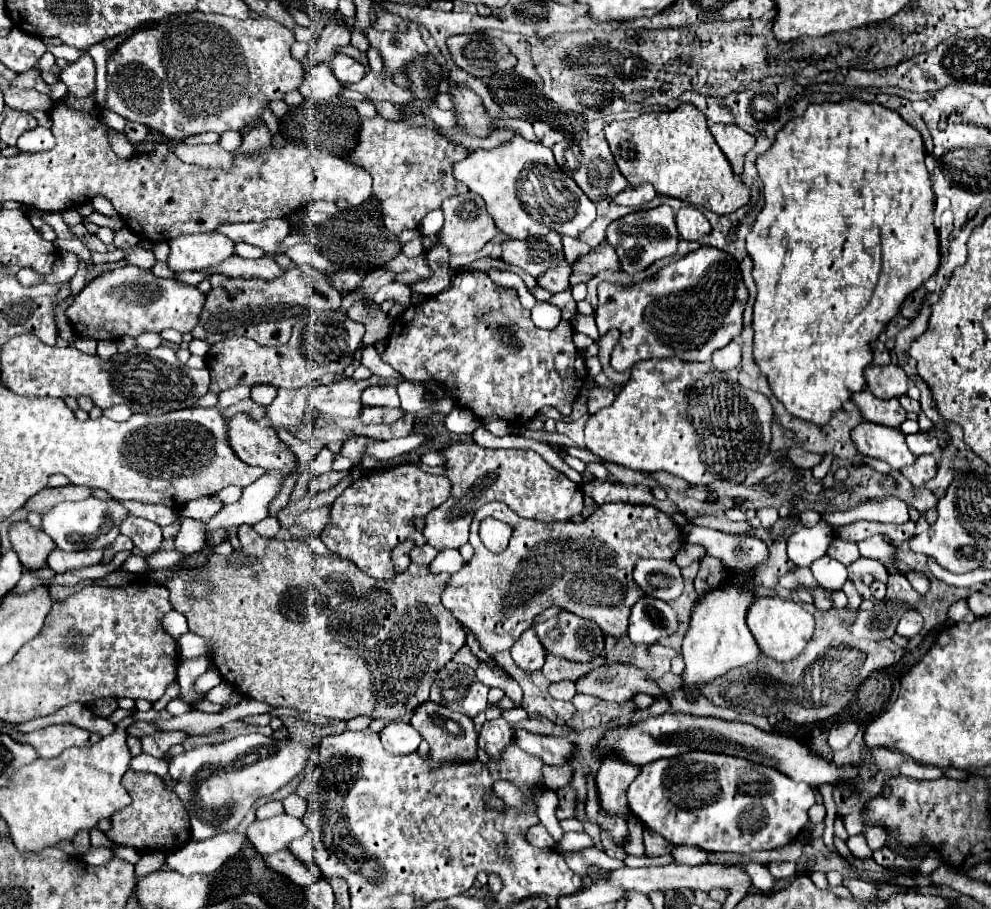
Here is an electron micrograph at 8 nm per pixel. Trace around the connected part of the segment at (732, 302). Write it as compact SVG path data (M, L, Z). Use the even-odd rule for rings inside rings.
M700 247L638 285L620 287L614 283L600 283L598 299L598 331L600 335L610 329L622 333L612 353L612 367L616 371L626 371L636 361L656 357L710 361L716 349L740 335L748 291L732 255L714 247Z

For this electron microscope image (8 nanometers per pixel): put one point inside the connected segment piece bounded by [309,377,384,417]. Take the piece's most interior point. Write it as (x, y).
(342, 398)

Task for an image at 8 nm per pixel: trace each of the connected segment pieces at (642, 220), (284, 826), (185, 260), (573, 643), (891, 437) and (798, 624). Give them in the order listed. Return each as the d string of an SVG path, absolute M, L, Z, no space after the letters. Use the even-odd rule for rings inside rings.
M668 205L650 209L650 211L636 211L622 219L616 219L606 229L606 241L616 249L616 255L620 259L622 271L628 275L634 275L638 271L648 269L654 261L674 255L678 249L678 229L674 223L674 211ZM626 225L626 227L624 227Z
M278 815L264 821L254 821L246 829L246 837L252 843L252 847L260 855L272 855L280 849L286 849L294 839L302 837L306 833L306 827L302 819L290 817L290 815Z
M198 233L198 235L180 235L170 245L168 267L178 271L208 271L234 253L234 243L216 233Z
M562 611L560 615L536 623L534 631L548 653L570 661L590 661L604 653L604 633L590 619Z
M862 421L852 431L852 441L860 455L886 461L892 465L892 469L902 469L916 461L912 451L908 451L908 445L904 443L904 433L900 429L880 427L876 423Z
M762 597L748 607L748 629L752 631L760 651L774 661L792 661L806 647L808 639L814 635L814 617L800 603L780 599L780 597Z

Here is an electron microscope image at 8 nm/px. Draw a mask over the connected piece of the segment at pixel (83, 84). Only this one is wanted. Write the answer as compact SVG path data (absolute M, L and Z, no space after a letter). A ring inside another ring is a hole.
M82 55L74 65L70 65L60 73L60 81L68 87L70 95L82 99L82 97L90 97L96 89L94 75L96 75L96 69L94 69L92 57Z

